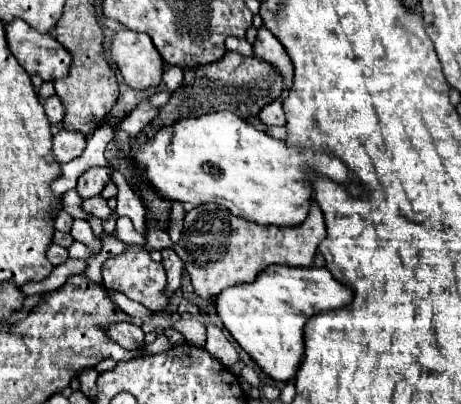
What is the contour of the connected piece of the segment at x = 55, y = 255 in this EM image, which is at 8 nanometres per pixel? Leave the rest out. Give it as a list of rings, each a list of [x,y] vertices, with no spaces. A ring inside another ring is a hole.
[[[52,244],[50,250],[48,250],[48,260],[50,260],[54,266],[64,264],[64,262],[68,260],[68,250],[62,248],[62,246],[58,246],[58,244]]]

